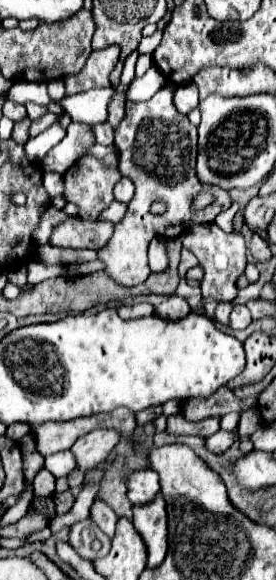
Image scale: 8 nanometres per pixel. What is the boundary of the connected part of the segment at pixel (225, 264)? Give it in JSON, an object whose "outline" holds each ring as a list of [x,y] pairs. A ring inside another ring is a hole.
{"outline":[[[203,223],[203,225],[187,227],[187,231],[183,231],[183,235],[181,235],[181,241],[183,241],[183,247],[189,249],[199,259],[199,265],[205,271],[203,281],[201,281],[203,303],[207,303],[211,299],[233,301],[237,295],[235,281],[245,271],[245,265],[247,265],[247,259],[245,259],[247,247],[245,247],[243,235],[241,233],[225,233],[217,223]]]}

